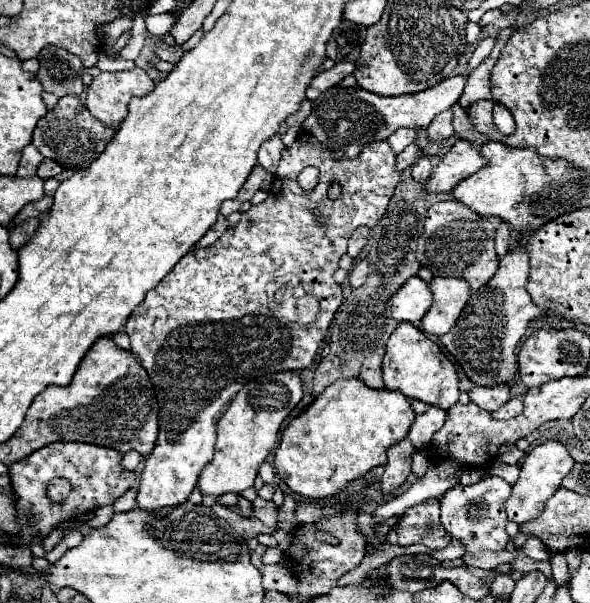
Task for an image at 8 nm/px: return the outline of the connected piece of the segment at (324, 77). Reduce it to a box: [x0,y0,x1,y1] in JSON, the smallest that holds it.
[305,62,355,100]

